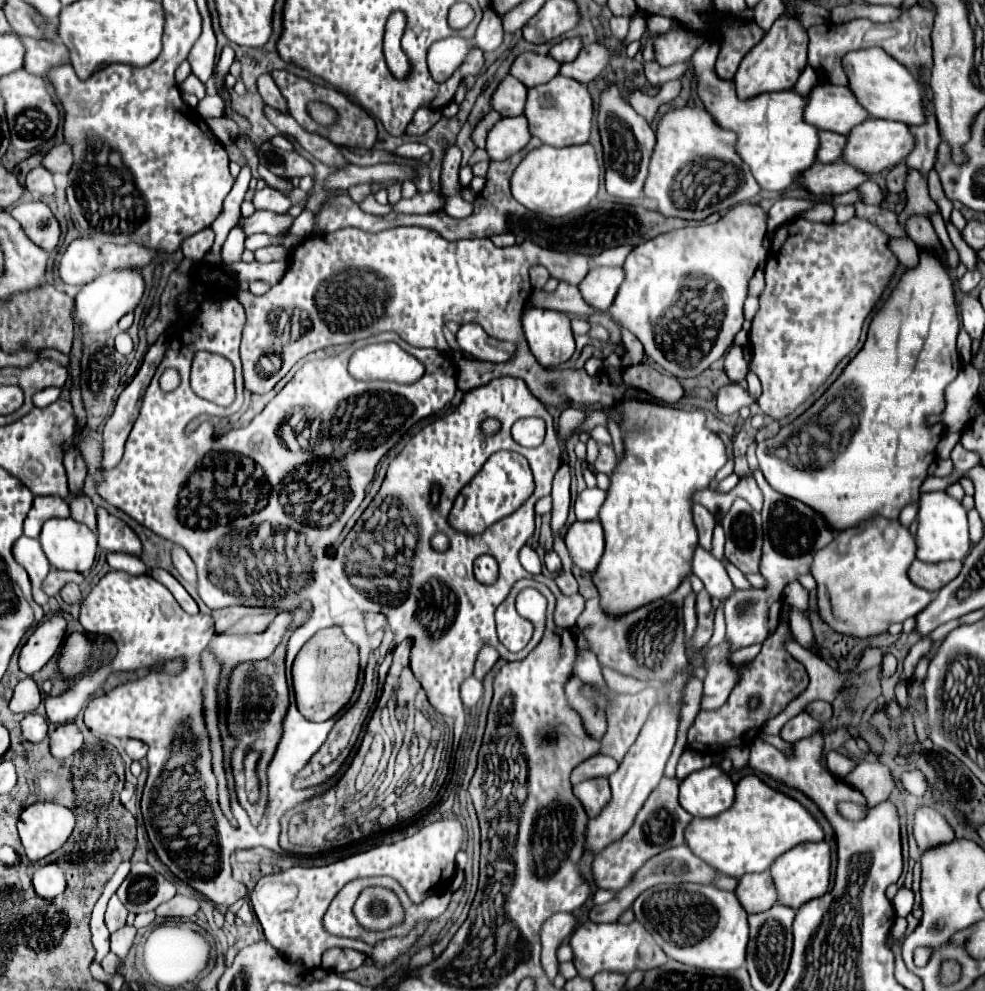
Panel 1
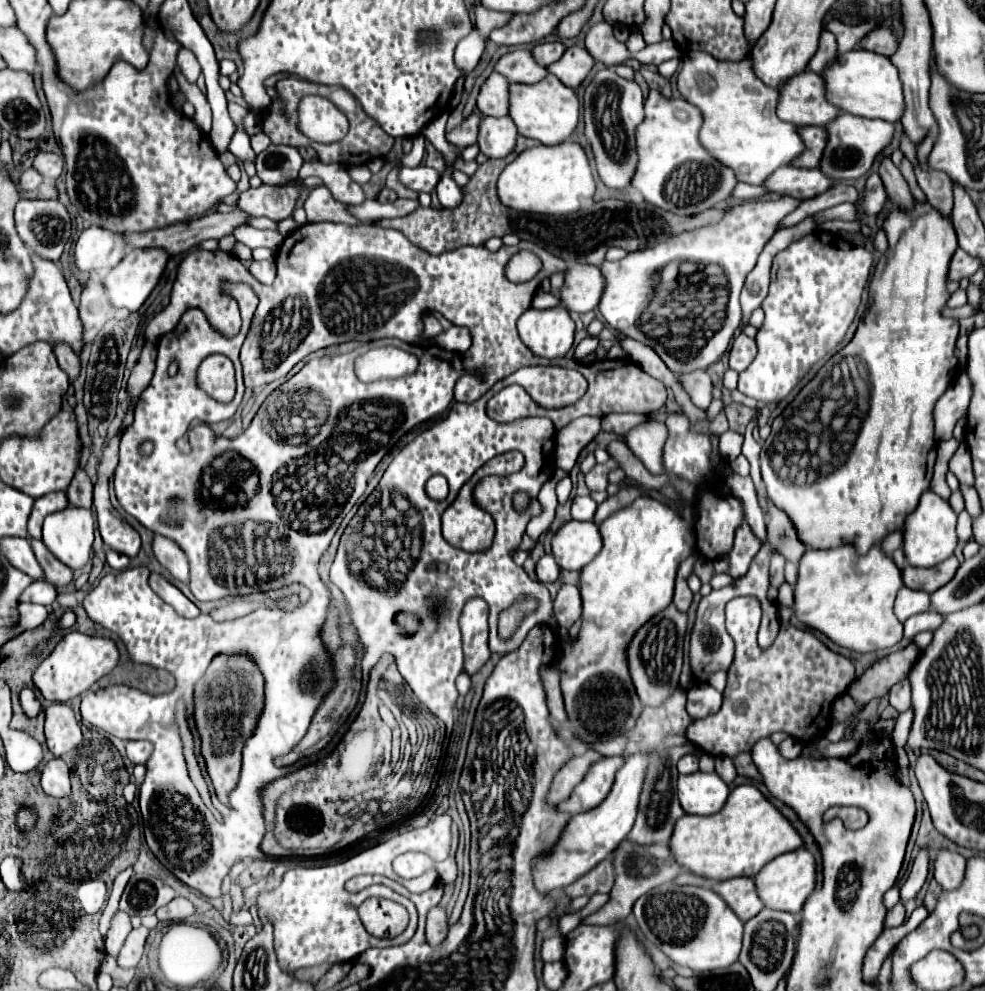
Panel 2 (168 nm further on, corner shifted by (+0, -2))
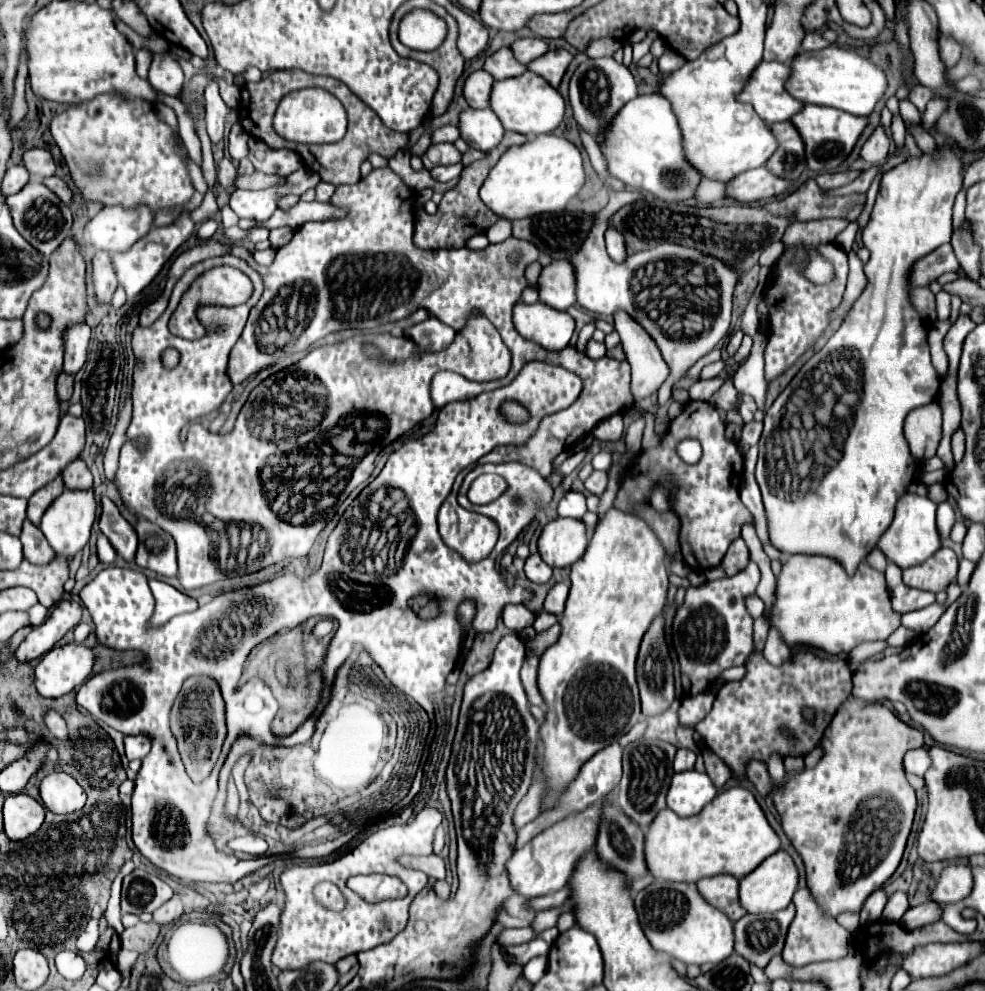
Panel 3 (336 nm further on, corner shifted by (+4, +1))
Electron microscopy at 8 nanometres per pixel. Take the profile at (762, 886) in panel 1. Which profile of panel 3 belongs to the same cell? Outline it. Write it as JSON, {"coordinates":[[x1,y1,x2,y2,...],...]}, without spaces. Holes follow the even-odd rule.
{"coordinates":[[721,874,703,878,695,884,695,888,711,906,723,910,723,914,727,914,731,922,747,914,739,904,739,880,735,876]]}

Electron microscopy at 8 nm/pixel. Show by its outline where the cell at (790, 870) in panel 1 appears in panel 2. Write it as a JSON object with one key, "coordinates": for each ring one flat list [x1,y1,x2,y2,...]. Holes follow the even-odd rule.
{"coordinates":[[799,847,795,851,789,851,789,853,775,857,755,877,755,885,757,885,759,897,765,903,765,907,789,911,789,913,797,915,817,885,817,863,815,863,813,853,807,847]]}

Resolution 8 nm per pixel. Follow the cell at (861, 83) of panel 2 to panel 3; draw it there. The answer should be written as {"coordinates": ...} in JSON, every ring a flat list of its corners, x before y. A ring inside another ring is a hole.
{"coordinates":[[827,46,821,50,797,54,791,60,791,74,785,82,785,90,803,104,817,104,817,106,831,106,853,116,869,116,883,96,887,86,885,74,867,58,859,56,857,52,843,50,837,46]]}

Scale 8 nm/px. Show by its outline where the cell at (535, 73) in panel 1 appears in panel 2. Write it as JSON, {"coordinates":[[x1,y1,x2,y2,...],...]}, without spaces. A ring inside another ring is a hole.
{"coordinates":[[515,49,507,55,503,55,497,61,495,71,505,75,509,79,509,83,537,83,549,75,547,67,539,65,533,59,531,51,527,51,527,49]]}

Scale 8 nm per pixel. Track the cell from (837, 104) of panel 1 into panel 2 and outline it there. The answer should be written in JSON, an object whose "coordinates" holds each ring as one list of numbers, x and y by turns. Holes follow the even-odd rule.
{"coordinates":[[805,71,797,77,791,77,779,89,779,95,781,101,777,107,777,115,797,127,825,127,841,115,841,109,827,99,823,77,813,71]]}

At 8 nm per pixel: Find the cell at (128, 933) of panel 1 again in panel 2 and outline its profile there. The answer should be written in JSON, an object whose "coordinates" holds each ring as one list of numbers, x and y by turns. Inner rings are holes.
{"coordinates":[[137,927,129,933,129,937,125,939,119,955,117,955,117,965,123,967,123,969,131,969,139,963,141,959,141,953,143,953,143,943,147,939,147,933,149,929,145,927]]}

